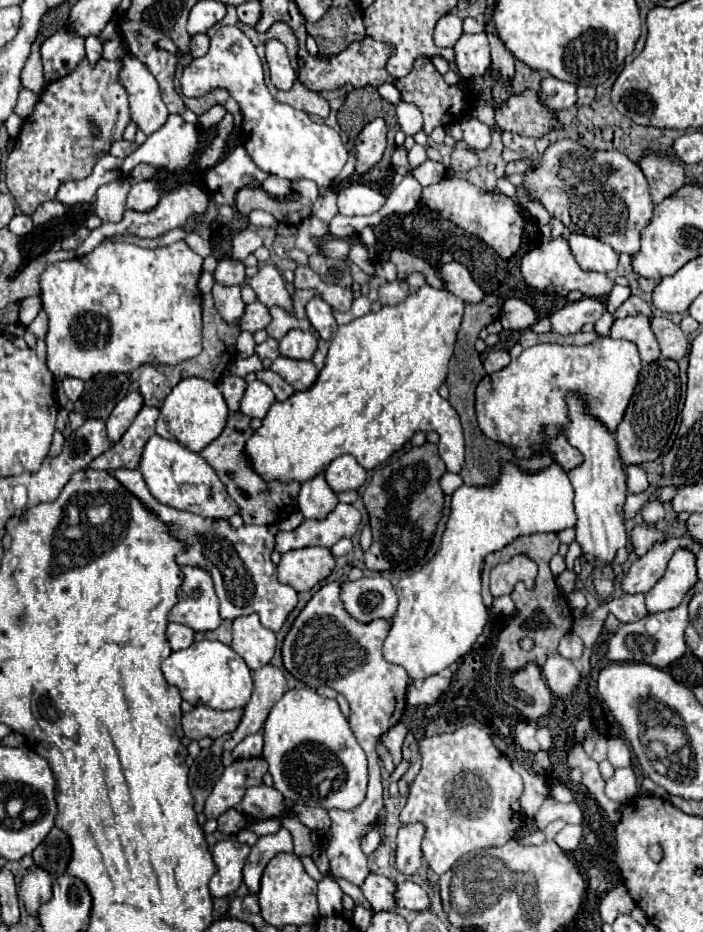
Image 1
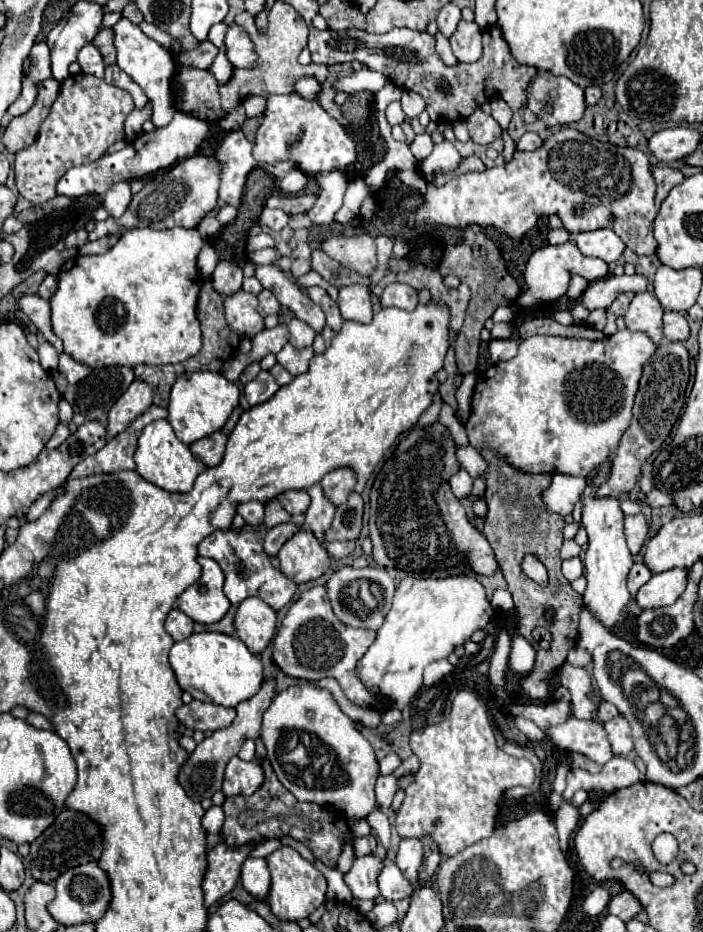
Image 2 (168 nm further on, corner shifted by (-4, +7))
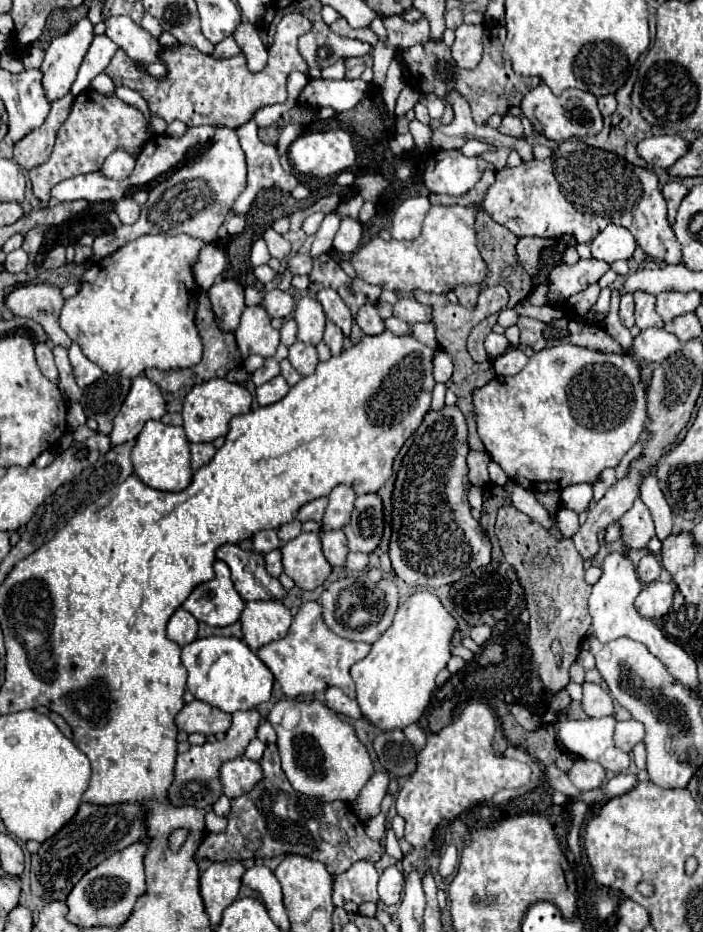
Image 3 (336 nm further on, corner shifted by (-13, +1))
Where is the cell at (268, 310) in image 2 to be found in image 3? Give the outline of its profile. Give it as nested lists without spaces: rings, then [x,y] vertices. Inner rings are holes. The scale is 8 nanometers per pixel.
[[[273,289],[269,293],[265,293],[263,297],[263,307],[265,311],[269,313],[269,317],[279,317],[279,319],[285,319],[291,315],[295,303],[293,303],[293,297],[281,289]]]

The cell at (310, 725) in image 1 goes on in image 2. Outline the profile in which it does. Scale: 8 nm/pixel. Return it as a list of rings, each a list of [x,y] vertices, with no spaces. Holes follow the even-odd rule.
[[[312,683],[292,685],[284,689],[282,693],[274,697],[272,705],[264,713],[260,737],[268,749],[268,761],[272,763],[272,769],[278,775],[278,781],[298,801],[320,803],[322,807],[330,807],[340,811],[346,817],[358,817],[358,819],[364,819],[370,811],[376,809],[374,785],[380,775],[378,761],[374,757],[370,743],[356,729],[356,723],[338,707],[330,691]]]

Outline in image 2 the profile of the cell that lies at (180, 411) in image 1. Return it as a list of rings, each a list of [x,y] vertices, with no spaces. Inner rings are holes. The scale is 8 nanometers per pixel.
[[[212,371],[184,373],[172,385],[172,395],[170,395],[170,405],[168,405],[168,423],[172,425],[176,437],[190,445],[222,429],[230,413],[238,405],[238,399],[240,399],[238,387],[220,373],[212,373]]]

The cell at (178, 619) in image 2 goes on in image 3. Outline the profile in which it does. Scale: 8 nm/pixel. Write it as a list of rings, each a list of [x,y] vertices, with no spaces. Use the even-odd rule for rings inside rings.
[[[179,607],[167,623],[167,637],[179,647],[185,647],[187,643],[197,639],[197,619],[189,611]]]

